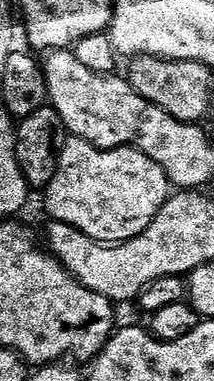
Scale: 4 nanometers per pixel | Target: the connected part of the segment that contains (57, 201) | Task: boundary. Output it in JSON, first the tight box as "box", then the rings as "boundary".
{"box":[45,137,169,245],"boundary":[[[74,137],[68,138],[59,148],[59,164],[55,170],[55,176],[53,181],[45,189],[45,195],[47,195],[47,211],[51,214],[50,218],[56,223],[64,223],[69,225],[73,229],[77,229],[81,233],[85,233],[90,239],[94,239],[97,243],[104,245],[114,245],[117,243],[124,243],[129,241],[133,237],[137,237],[142,231],[148,227],[151,222],[157,217],[157,213],[162,207],[167,204],[169,198],[169,184],[167,181],[167,175],[161,169],[161,165],[157,165],[149,157],[145,157],[145,153],[136,151],[133,147],[118,147],[112,151],[102,151],[99,147],[94,147],[92,143],[86,143],[84,139],[76,139]]]}

